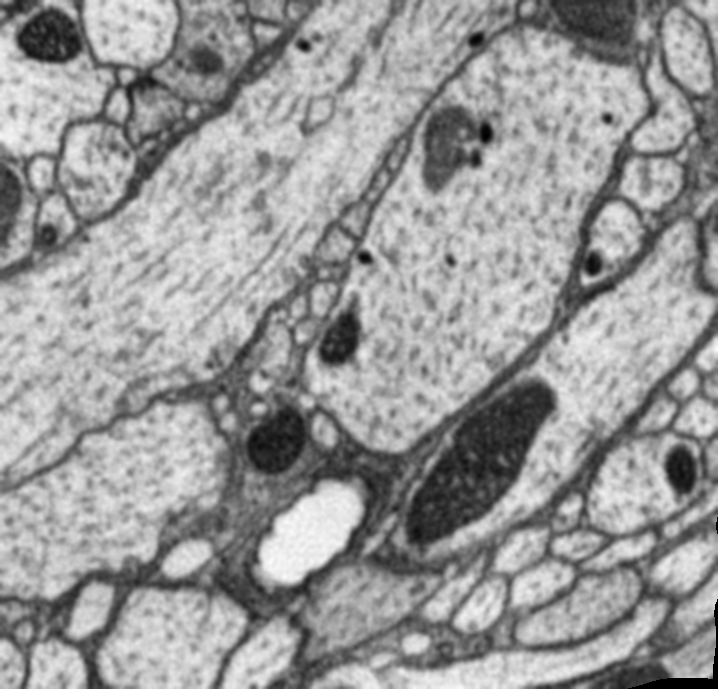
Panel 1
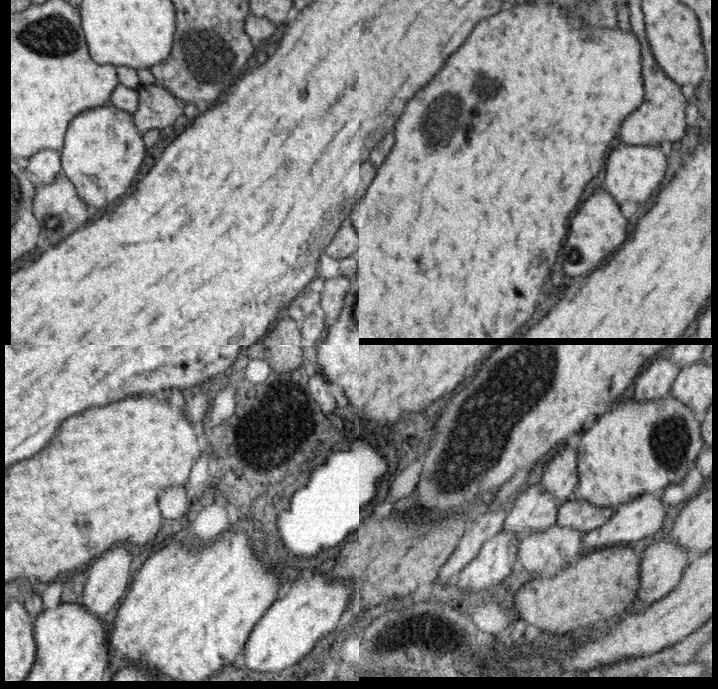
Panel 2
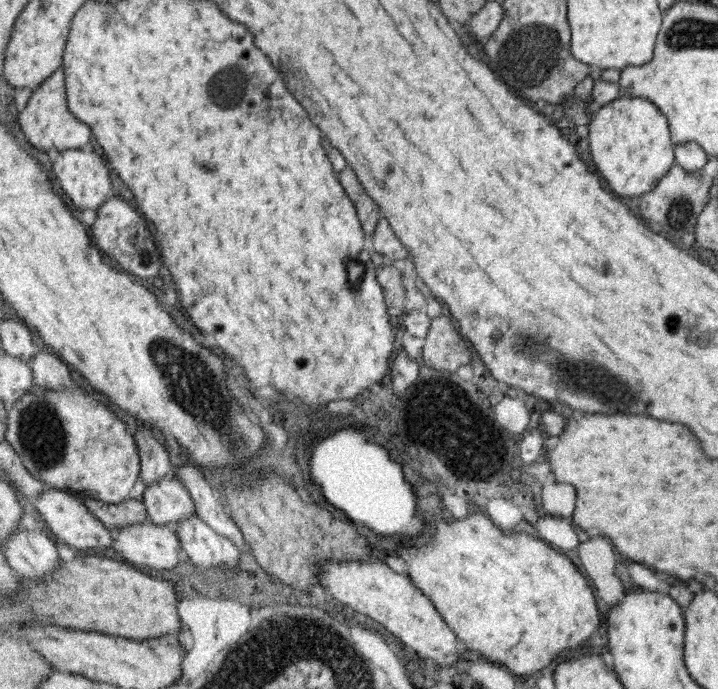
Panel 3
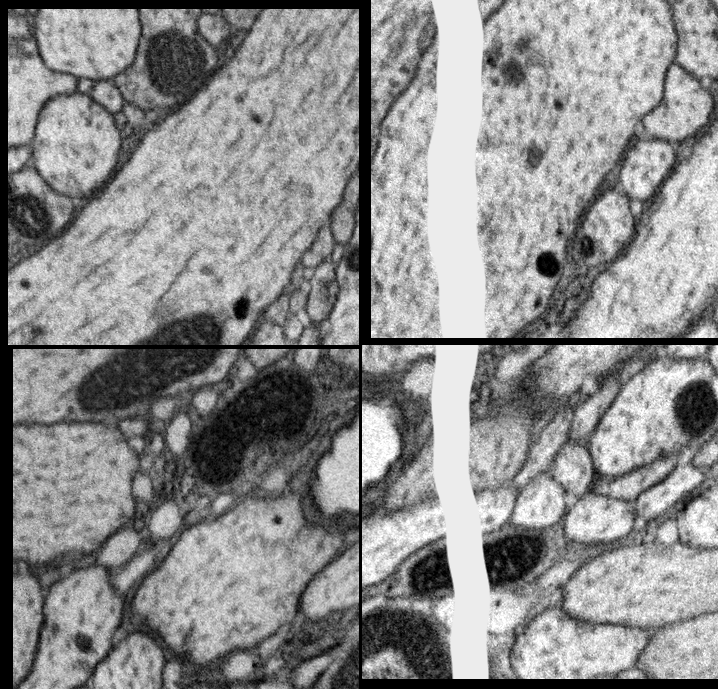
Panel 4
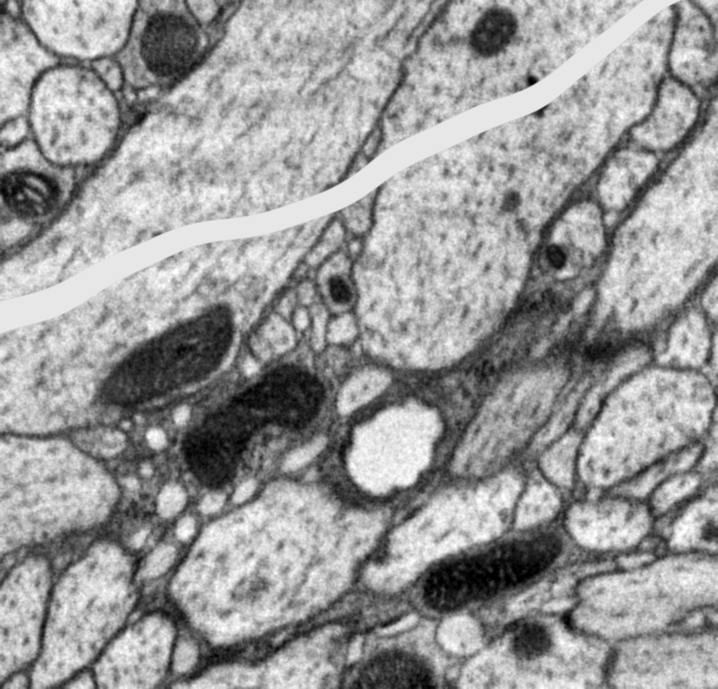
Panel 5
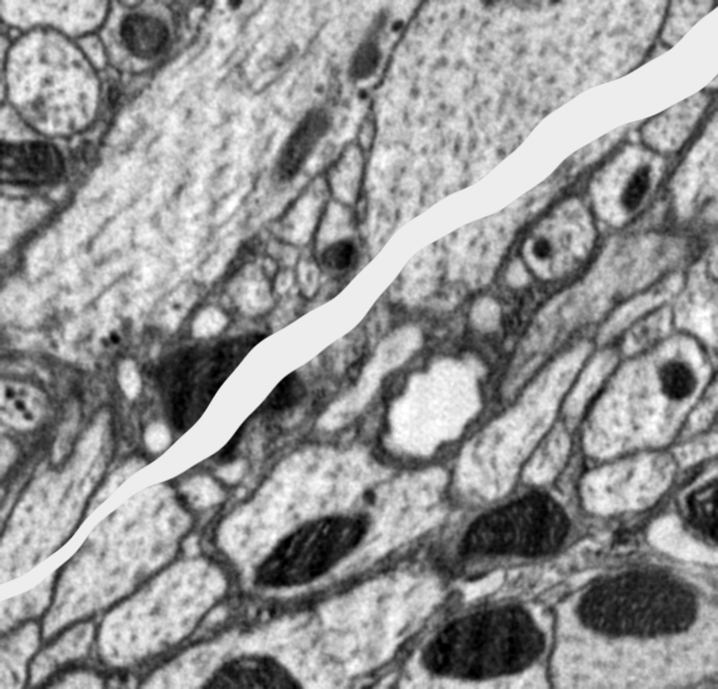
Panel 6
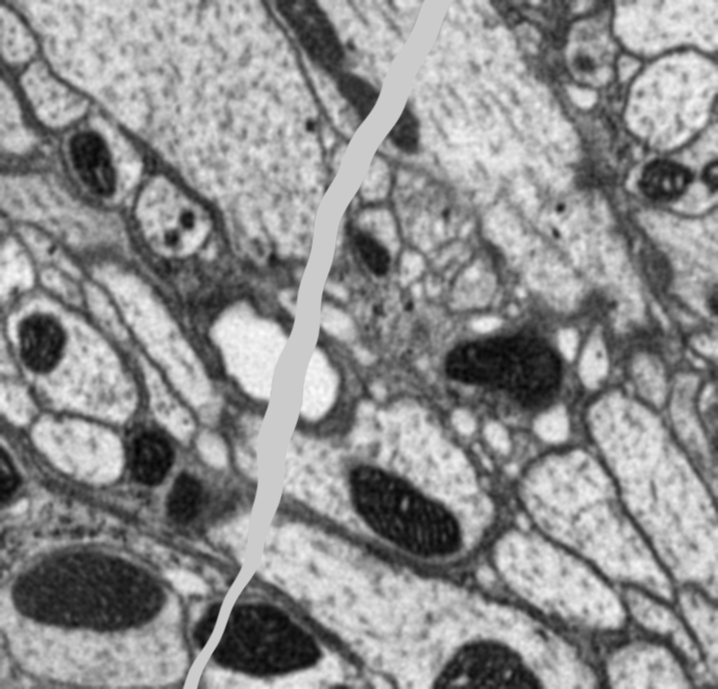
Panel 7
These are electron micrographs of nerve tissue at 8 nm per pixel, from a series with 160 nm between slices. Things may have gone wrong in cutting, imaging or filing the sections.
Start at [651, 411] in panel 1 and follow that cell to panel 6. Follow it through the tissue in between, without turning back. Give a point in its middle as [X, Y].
[705, 308]

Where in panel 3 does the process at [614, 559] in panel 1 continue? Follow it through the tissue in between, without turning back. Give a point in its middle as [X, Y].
[65, 516]

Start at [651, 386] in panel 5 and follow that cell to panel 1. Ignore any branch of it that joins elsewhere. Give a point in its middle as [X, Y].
[642, 482]

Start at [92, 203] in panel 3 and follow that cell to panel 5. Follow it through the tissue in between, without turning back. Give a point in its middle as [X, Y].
[627, 172]

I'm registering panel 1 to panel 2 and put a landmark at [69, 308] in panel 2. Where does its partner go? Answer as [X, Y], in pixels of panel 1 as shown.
[58, 308]

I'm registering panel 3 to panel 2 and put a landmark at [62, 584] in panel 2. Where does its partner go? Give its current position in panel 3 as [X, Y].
[659, 593]

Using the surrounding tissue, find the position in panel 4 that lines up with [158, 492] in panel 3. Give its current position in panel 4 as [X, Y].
[576, 481]

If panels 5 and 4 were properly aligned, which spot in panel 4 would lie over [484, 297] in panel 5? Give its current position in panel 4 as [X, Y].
[512, 280]

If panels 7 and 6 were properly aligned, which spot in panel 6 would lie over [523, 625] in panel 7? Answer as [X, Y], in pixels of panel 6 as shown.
[210, 633]

